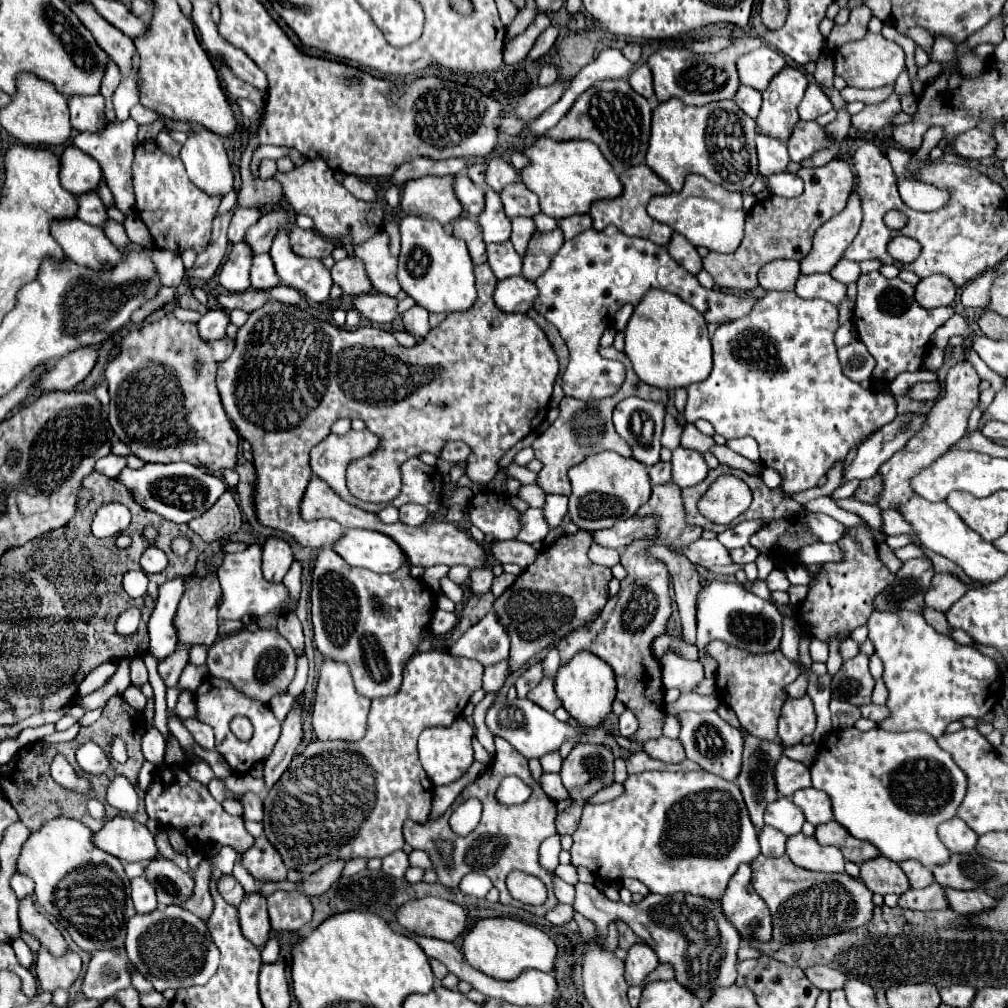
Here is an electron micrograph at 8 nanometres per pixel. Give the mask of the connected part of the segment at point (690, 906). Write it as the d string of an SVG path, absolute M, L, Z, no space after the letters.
M578 883L574 909L596 925L598 937L602 937L602 929L612 921L624 921L640 939L648 941L660 963L672 965L676 981L702 1001L708 1001L716 987L730 987L736 981L736 951L740 947L740 935L722 915L720 903L684 893L668 897L648 893L640 903L626 905L622 901L610 901L594 885Z

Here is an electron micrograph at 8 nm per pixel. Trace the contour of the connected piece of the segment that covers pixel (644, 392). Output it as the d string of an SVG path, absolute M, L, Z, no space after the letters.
M614 347L608 349L600 349L600 355L606 359L616 359L622 361L626 367L626 381L622 385L622 389L602 401L594 401L594 403L582 403L576 401L572 397L564 397L560 401L560 415L558 419L548 427L548 431L544 431L542 435L536 437L536 441L532 443L532 449L536 453L536 459L540 459L544 463L542 471L538 473L538 485L546 491L546 493L560 493L560 495L570 495L570 479L566 475L566 471L580 463L584 457L592 455L592 453L600 453L600 451L616 451L624 457L630 457L630 449L628 443L624 443L624 439L614 431L612 425L612 411L616 407L616 403L620 403L626 397L640 397L640 399L654 399L654 401L662 401L668 403L668 391L660 391L660 387L652 387L644 381L640 381L634 371L632 371L632 363L628 361L628 357L620 351L616 351Z

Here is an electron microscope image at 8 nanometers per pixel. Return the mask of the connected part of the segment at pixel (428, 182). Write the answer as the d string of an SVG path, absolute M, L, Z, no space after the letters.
M420 177L404 185L402 209L404 213L418 215L424 219L436 219L442 225L450 225L456 217L462 215L464 207L452 191L454 177Z

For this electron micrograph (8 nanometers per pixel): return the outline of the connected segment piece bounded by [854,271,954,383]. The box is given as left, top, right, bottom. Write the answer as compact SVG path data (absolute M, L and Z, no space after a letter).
M878 271L860 275L858 279L858 299L854 307L854 325L858 329L858 339L868 347L870 355L876 359L874 379L890 383L904 371L918 371L922 367L924 355L928 351L930 337L938 327L942 327L954 315L952 307L924 309L914 301L914 287L896 279L886 279Z

